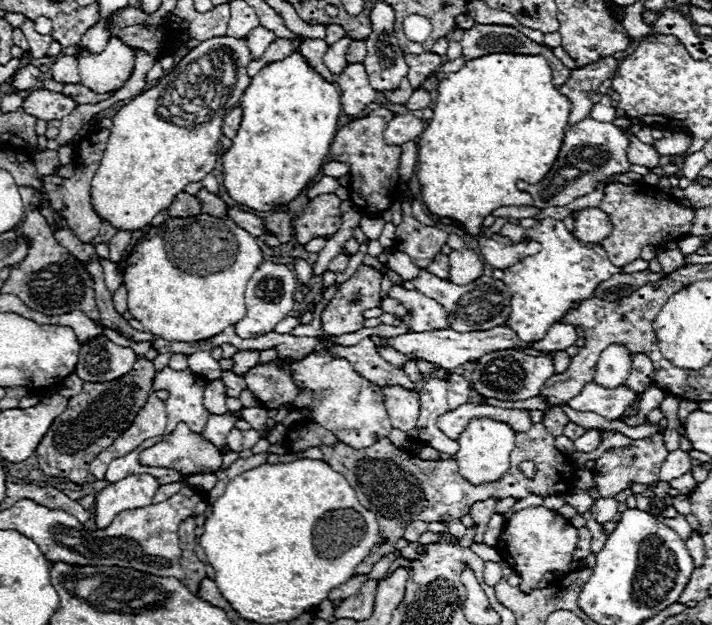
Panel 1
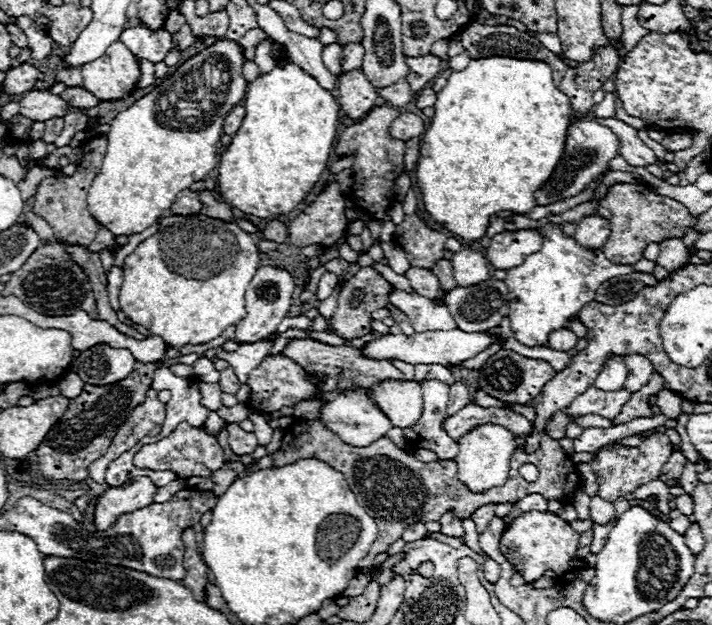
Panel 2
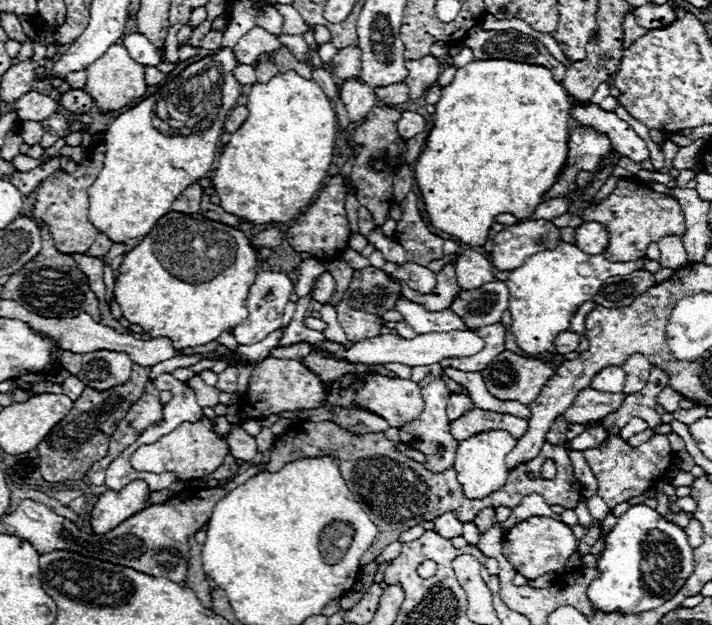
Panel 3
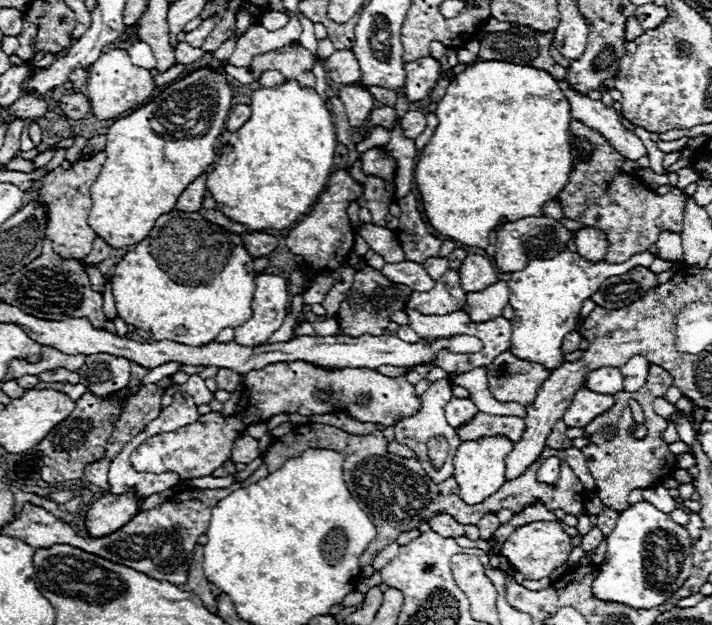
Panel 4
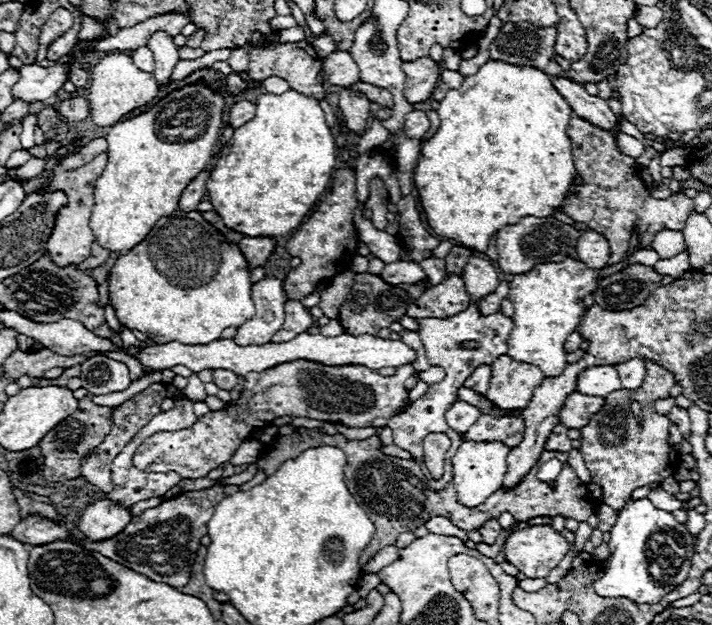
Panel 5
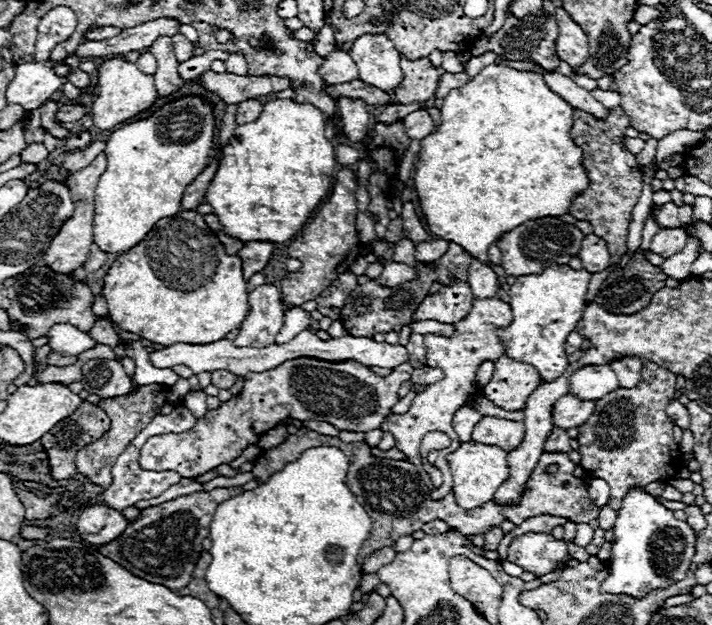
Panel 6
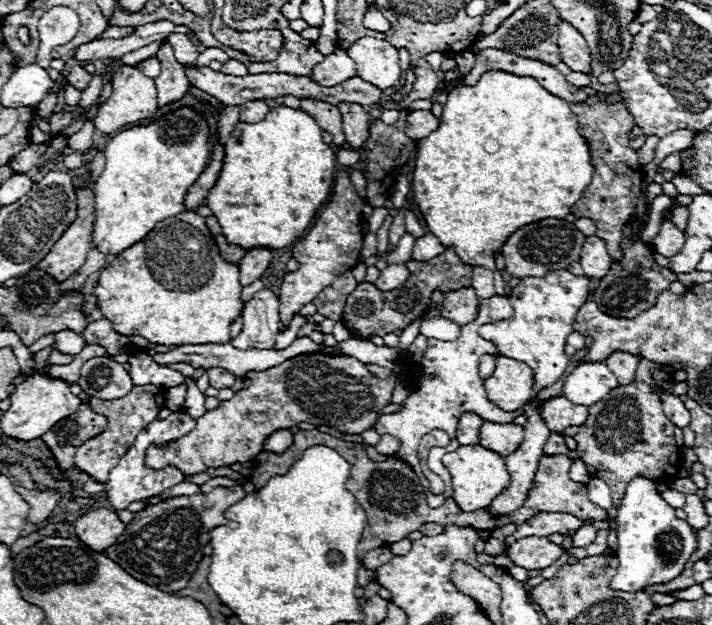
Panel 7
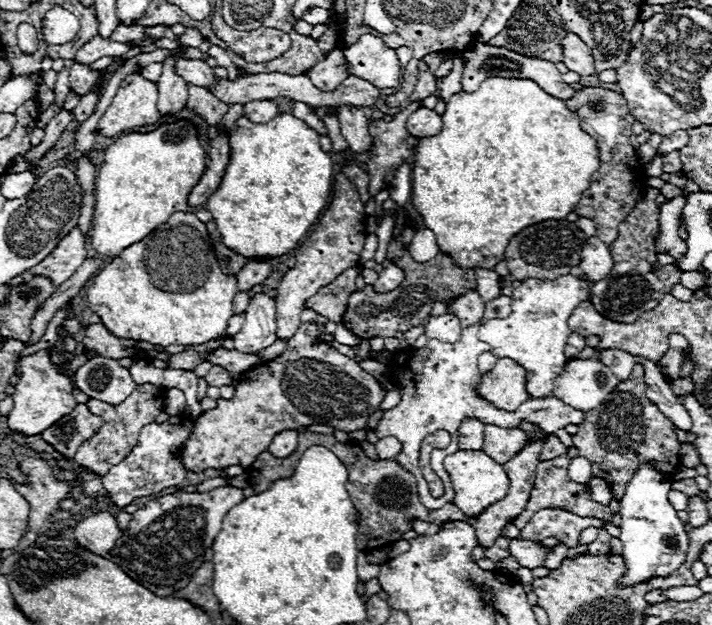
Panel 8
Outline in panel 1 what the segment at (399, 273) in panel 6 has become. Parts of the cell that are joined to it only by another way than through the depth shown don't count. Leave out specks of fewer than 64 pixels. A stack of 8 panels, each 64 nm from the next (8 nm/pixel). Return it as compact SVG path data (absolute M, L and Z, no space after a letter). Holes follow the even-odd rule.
M420 270L420 274L412 280L412 284L420 294L434 298L438 304L444 304L444 310L448 312L448 322L452 324L452 330L458 332L490 330L494 326L502 326L510 316L510 292L502 280L494 280L492 276L482 276L472 284L456 286L452 282L440 280L438 276L426 270Z

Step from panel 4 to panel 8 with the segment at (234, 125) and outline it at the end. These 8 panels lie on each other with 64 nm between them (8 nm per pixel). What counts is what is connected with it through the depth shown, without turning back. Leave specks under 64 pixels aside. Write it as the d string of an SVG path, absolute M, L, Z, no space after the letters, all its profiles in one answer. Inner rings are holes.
M254 100L254 102L246 104L244 114L256 124L264 124L264 122L276 118L280 114L280 110L278 110L278 104L272 100Z

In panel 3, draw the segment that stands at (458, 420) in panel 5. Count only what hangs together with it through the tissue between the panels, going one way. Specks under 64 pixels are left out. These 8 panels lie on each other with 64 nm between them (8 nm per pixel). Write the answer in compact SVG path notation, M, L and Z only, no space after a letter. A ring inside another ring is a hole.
M452 394L450 396L450 402L446 406L446 414L448 414L448 420L458 420L460 416L464 416L468 410L472 410L474 404L470 400L468 394Z

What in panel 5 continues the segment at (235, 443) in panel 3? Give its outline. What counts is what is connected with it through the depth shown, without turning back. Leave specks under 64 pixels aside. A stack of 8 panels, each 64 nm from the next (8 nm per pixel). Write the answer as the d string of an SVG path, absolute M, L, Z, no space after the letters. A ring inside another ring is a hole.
M246 440L242 442L242 446L236 450L236 454L232 456L230 464L232 466L240 466L240 464L254 464L256 462L256 456L260 454L260 448L262 444L258 440Z

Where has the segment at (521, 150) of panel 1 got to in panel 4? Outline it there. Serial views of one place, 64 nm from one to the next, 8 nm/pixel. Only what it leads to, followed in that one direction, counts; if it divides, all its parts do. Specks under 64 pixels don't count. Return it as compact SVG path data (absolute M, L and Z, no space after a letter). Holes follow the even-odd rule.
M482 60L476 62L474 66L470 66L468 70L464 70L462 74L456 76L456 82L448 86L444 98L438 102L436 108L436 116L438 116L438 128L432 136L432 140L420 150L416 168L414 168L414 180L426 210L426 218L432 224L432 228L452 240L458 240L466 246L476 246L476 248L486 248L488 246L488 234L492 230L496 230L502 220L506 222L516 222L520 218L526 216L540 216L542 206L546 202L552 202L558 198L558 194L564 190L564 186L568 184L568 178L572 174L572 140L568 131L568 124L572 120L570 116L570 104L564 98L564 94L560 92L556 80L538 68L530 68L530 66L518 66L518 64L508 64L508 62L500 62L500 60Z

